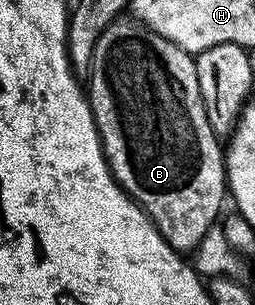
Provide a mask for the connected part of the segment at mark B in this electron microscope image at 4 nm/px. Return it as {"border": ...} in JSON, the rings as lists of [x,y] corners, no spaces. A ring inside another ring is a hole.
{"border":[[[120,18],[114,20],[97,40],[90,76],[91,112],[115,183],[122,186],[176,252],[187,254],[187,251],[198,249],[207,231],[216,227],[219,211],[223,208],[223,196],[225,200],[229,189],[225,148],[213,126],[209,126],[192,53],[161,38],[161,34],[134,18]]]}

